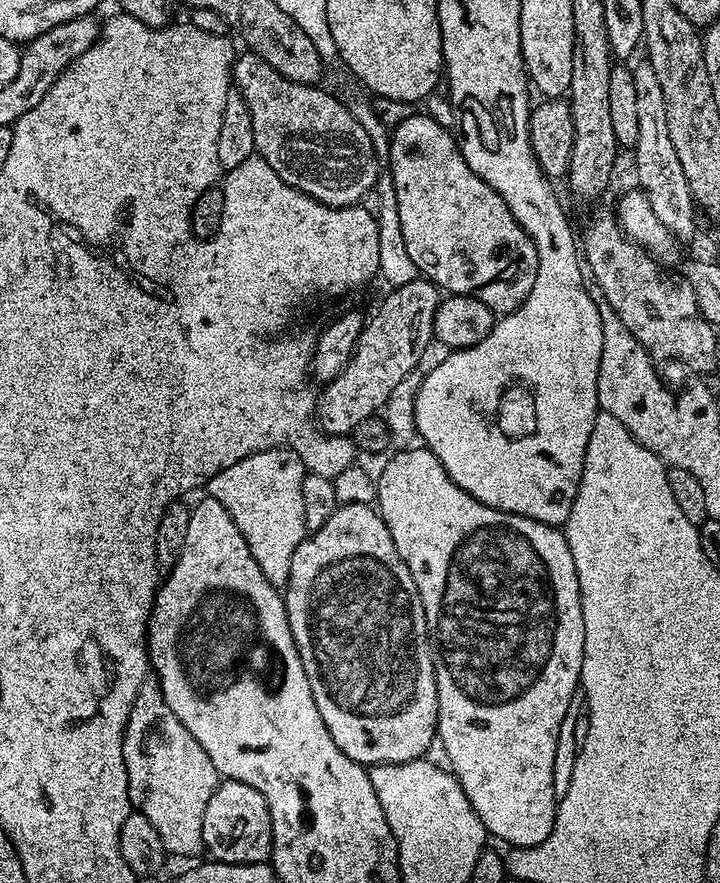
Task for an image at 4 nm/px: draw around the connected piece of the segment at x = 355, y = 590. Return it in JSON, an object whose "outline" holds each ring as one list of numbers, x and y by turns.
{"outline":[[340,504,326,518,324,525,311,533,294,550,290,562,288,582,283,589,284,605,282,611,288,618,288,625,294,638,296,655,302,662,302,670,306,670,306,678,310,682,310,690,314,694,314,702,318,706,318,714,322,714,322,722,326,722,326,730,330,730,330,738,349,756,355,764,371,766,374,764,401,764,411,760,419,760,424,752,437,739,436,731,436,683,431,663,426,662,425,653,416,645,416,640,424,636,424,615,416,587,412,581,410,570,402,562,398,550,394,546,394,538,390,538,390,530,379,511,372,504]]}

